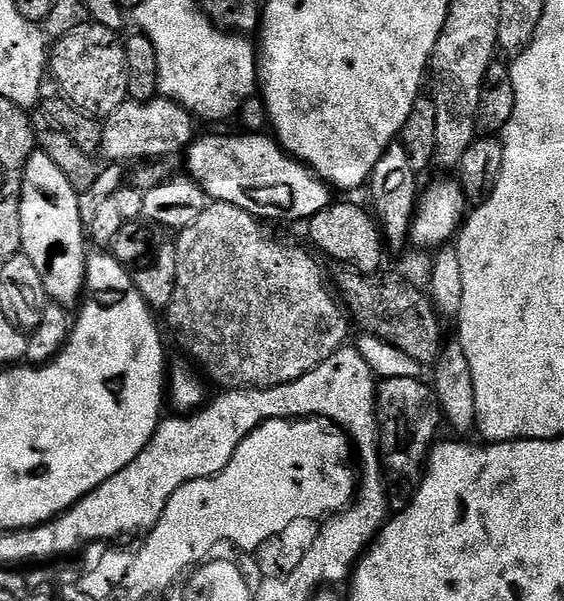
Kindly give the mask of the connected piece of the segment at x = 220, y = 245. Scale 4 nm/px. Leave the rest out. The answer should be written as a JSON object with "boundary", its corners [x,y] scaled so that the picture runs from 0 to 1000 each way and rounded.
{"boundary":[[[392,334],[374,336],[371,344],[348,361],[340,374],[312,391],[312,488],[305,491],[305,507],[298,507],[291,519],[291,529],[298,542],[309,549],[316,571],[388,637],[394,647],[463,647],[488,644],[525,634],[539,627],[539,621],[553,621],[589,587],[596,587],[605,577],[615,576],[624,546],[624,532],[601,493],[578,473],[578,451],[541,418],[535,411],[512,411],[493,398],[484,398],[465,378],[457,359],[426,348],[418,341],[404,341]]]}

